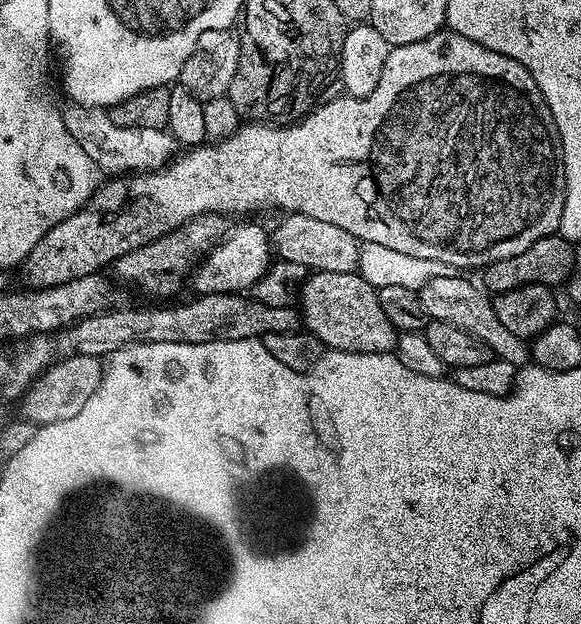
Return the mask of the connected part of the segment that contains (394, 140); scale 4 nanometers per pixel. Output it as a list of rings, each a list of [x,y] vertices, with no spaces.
[[[442,31],[419,43],[392,46],[387,55],[387,63],[383,63],[383,75],[379,75],[379,83],[369,97],[340,96],[334,101],[325,101],[322,105],[320,102],[304,117],[287,125],[242,123],[230,137],[213,139],[208,143],[186,148],[180,155],[174,156],[166,168],[110,176],[97,186],[82,209],[75,210],[67,219],[57,221],[55,227],[51,227],[51,231],[47,231],[47,235],[43,235],[39,243],[35,243],[33,250],[25,254],[23,270],[25,269],[26,279],[30,281],[28,284],[33,287],[48,287],[79,279],[83,275],[102,272],[124,253],[130,253],[155,239],[165,237],[192,217],[198,217],[200,213],[230,215],[229,213],[257,213],[260,209],[285,209],[281,211],[286,214],[311,215],[311,219],[343,227],[343,231],[357,238],[358,242],[379,243],[382,247],[391,247],[391,251],[400,251],[403,255],[435,259],[457,271],[480,270],[493,261],[519,255],[519,251],[527,251],[527,247],[531,247],[531,243],[535,243],[540,237],[554,236],[560,230],[565,206],[565,168],[561,162],[561,140],[557,134],[555,119],[535,79],[523,63],[499,51],[491,51],[467,39],[459,31]]]

